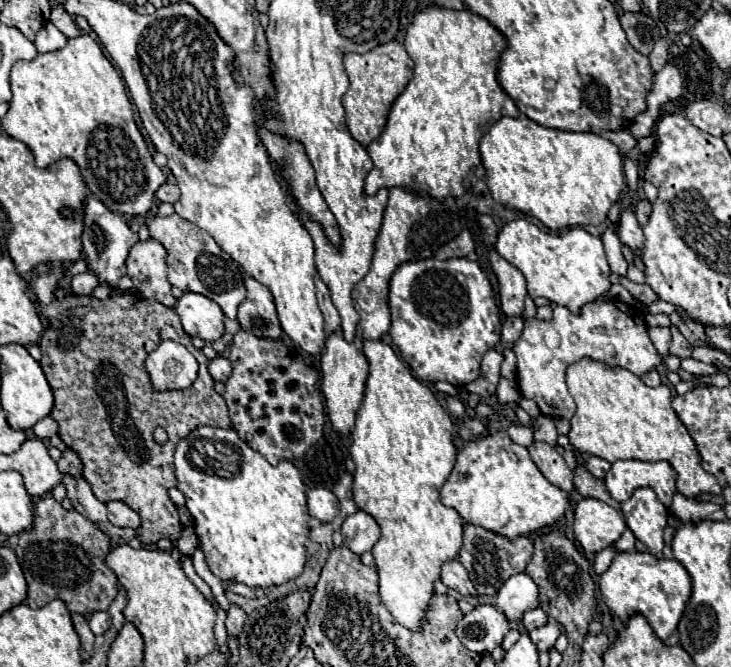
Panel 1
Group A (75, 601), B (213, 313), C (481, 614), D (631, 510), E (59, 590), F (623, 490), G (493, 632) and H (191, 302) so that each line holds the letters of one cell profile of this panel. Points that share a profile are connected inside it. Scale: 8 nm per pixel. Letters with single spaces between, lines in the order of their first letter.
A E
B H
C G
D
F

